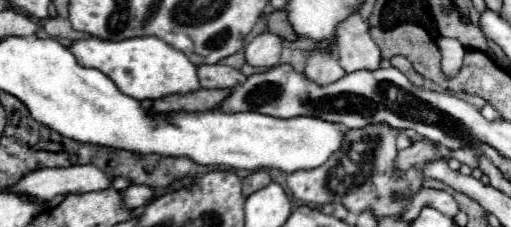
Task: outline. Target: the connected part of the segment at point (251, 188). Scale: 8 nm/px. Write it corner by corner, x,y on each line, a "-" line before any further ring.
265,170
253,172
251,176
247,176
247,178
243,180
243,196
251,196
253,192
265,188
269,182
271,182
271,178
269,178
269,174
267,174

